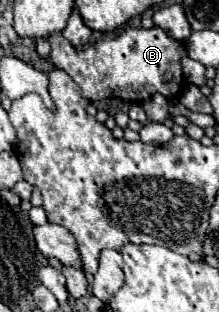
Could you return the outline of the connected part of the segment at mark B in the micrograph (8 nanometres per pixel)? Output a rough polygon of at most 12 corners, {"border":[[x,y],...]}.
{"border":[[124,28],[46,58],[90,102],[144,102],[182,90],[182,42]]}

